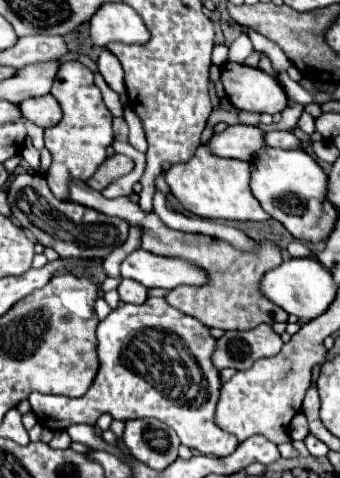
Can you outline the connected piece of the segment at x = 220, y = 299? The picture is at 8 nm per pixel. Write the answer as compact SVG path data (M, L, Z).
M75 180L71 184L71 200L77 204L83 204L87 208L93 208L97 212L103 212L107 216L117 216L129 226L141 228L141 248L147 252L155 252L157 256L171 256L171 258L181 258L181 260L191 260L191 264L199 264L207 272L207 284L203 286L179 286L173 288L165 294L167 304L173 308L201 320L205 326L221 328L221 330L251 330L263 322L275 324L275 322L287 322L287 312L279 308L277 304L265 300L257 284L269 268L275 268L277 264L283 262L281 258L281 248L271 242L271 240L257 240L255 248L249 252L237 250L233 244L211 238L205 234L189 234L189 232L179 232L167 228L155 212L143 212L137 202L131 198L105 198L101 192L87 188L85 182Z

